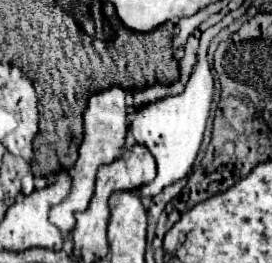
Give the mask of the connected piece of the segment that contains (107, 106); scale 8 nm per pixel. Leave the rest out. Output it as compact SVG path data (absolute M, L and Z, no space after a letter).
M108 87L106 91L94 93L88 99L83 123L84 135L82 145L80 145L80 157L78 157L76 165L70 169L72 189L70 189L68 197L58 206L52 207L49 212L50 222L56 225L64 236L69 234L75 226L76 211L84 211L92 199L98 167L104 163L112 163L124 151L124 141L126 141L126 133L128 133L128 107L124 101L124 89L122 87Z

